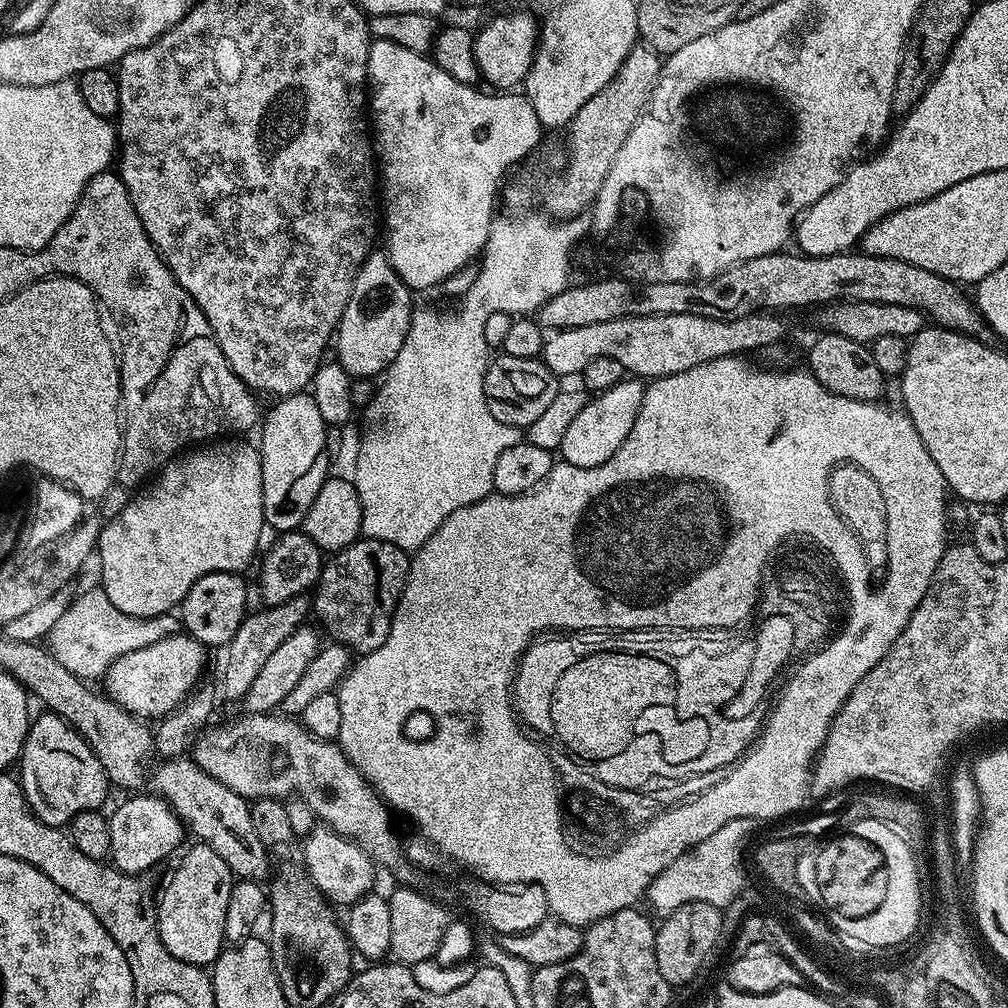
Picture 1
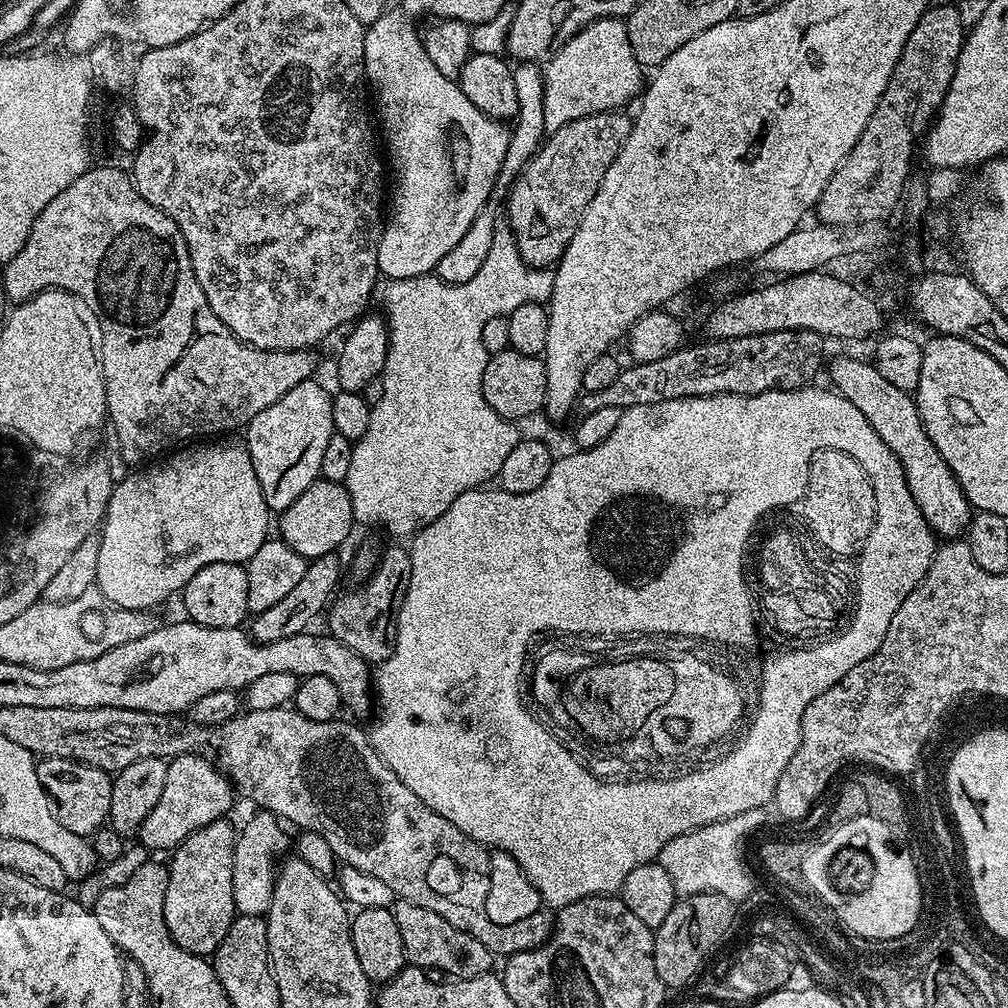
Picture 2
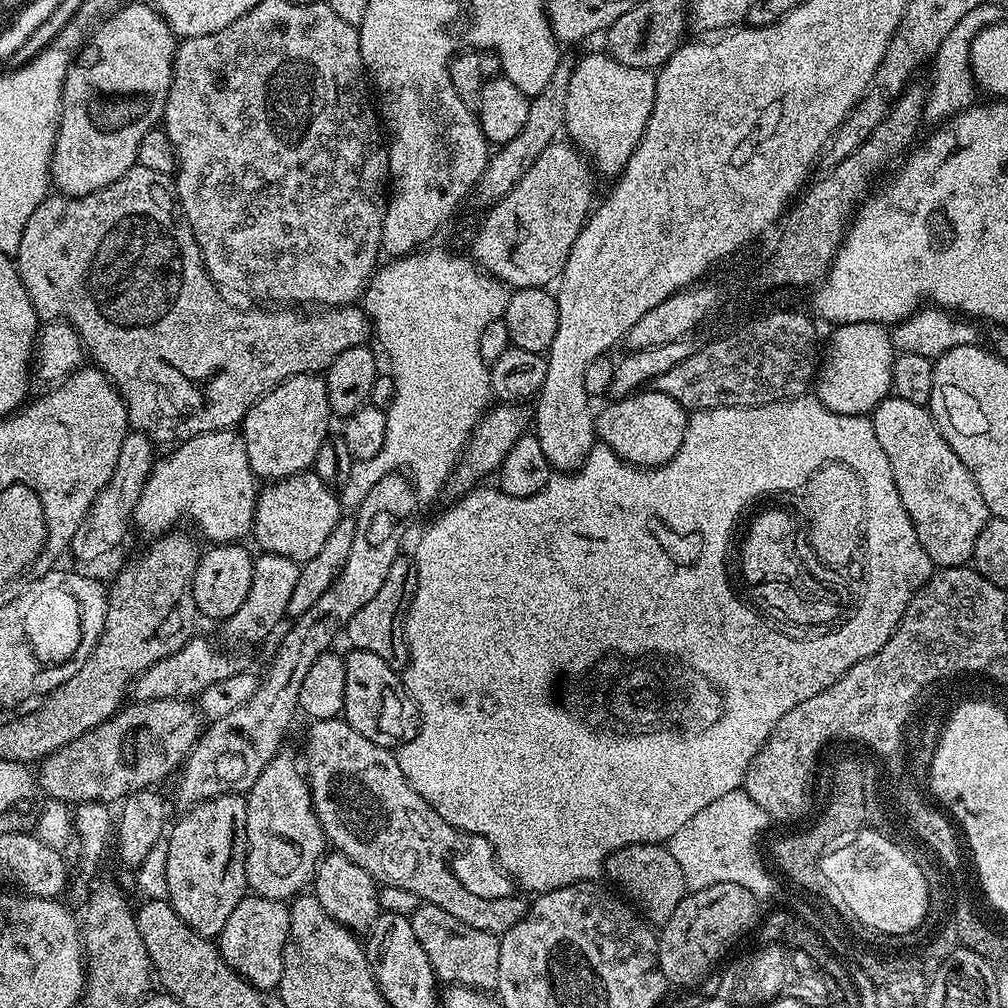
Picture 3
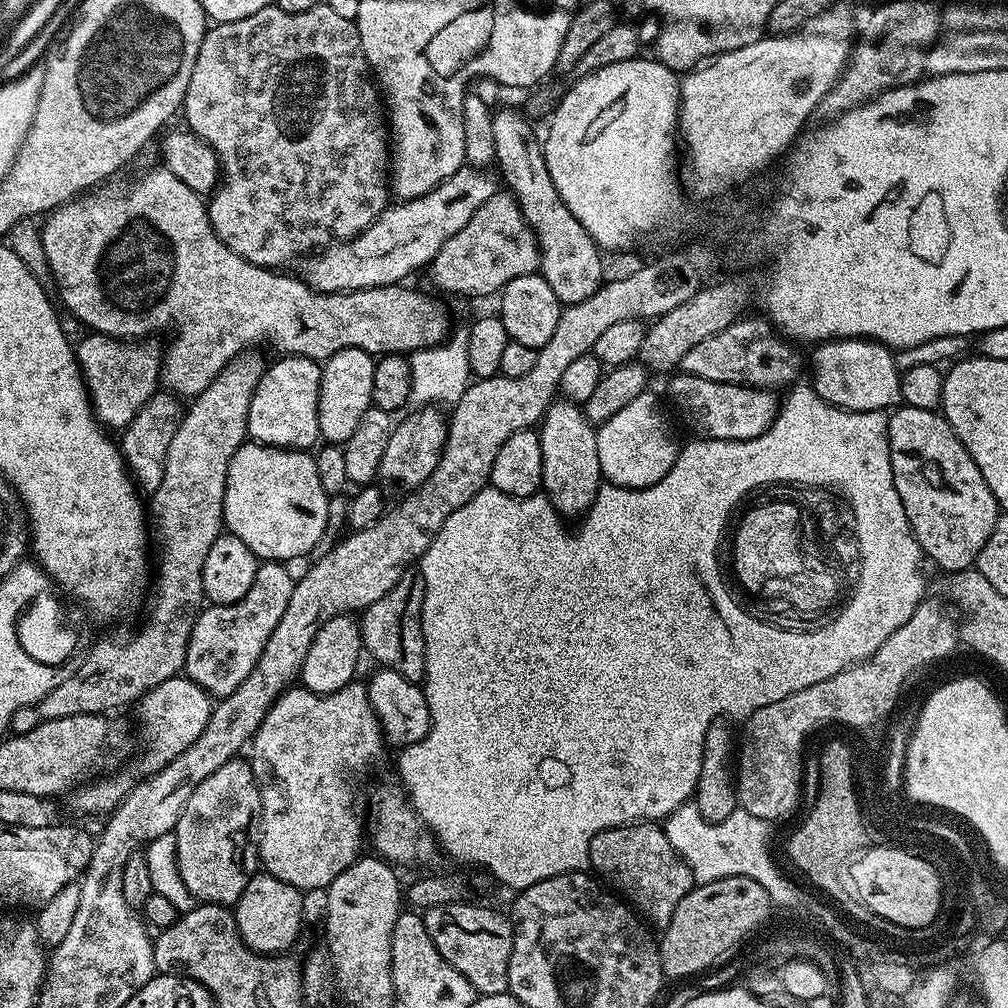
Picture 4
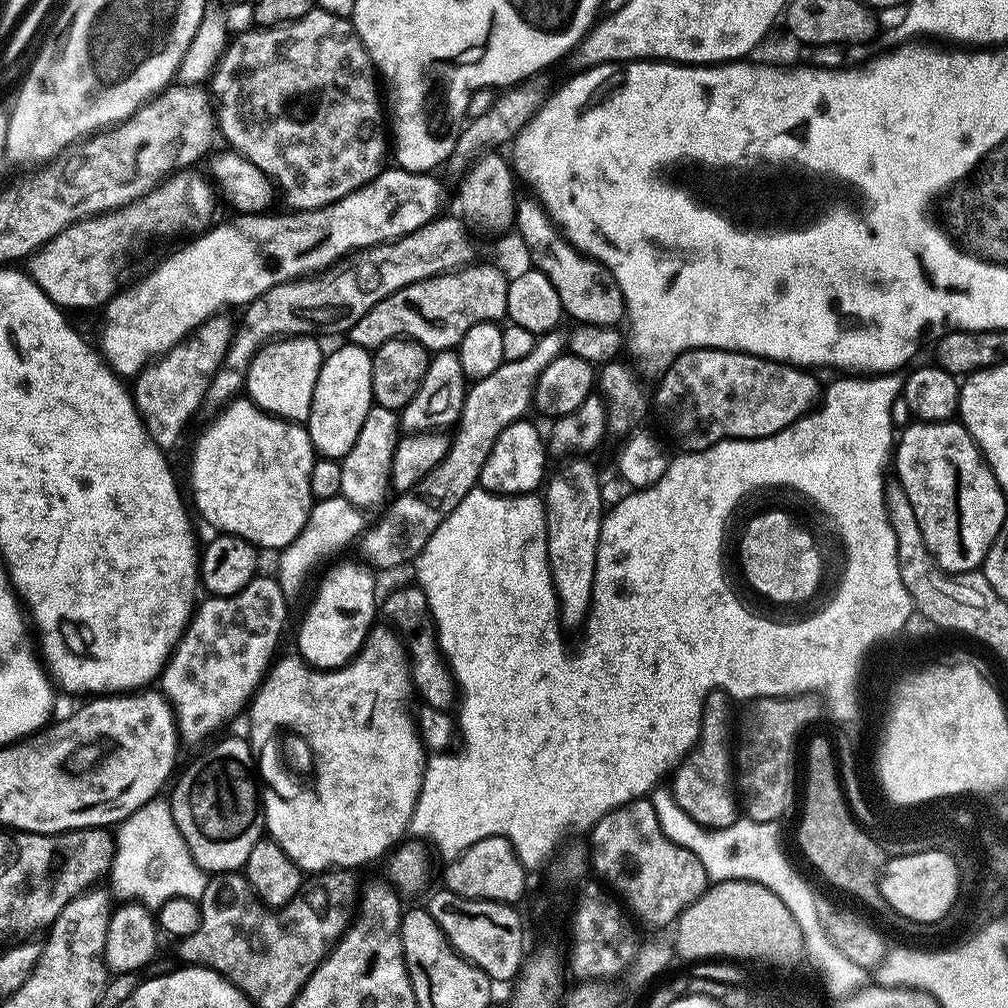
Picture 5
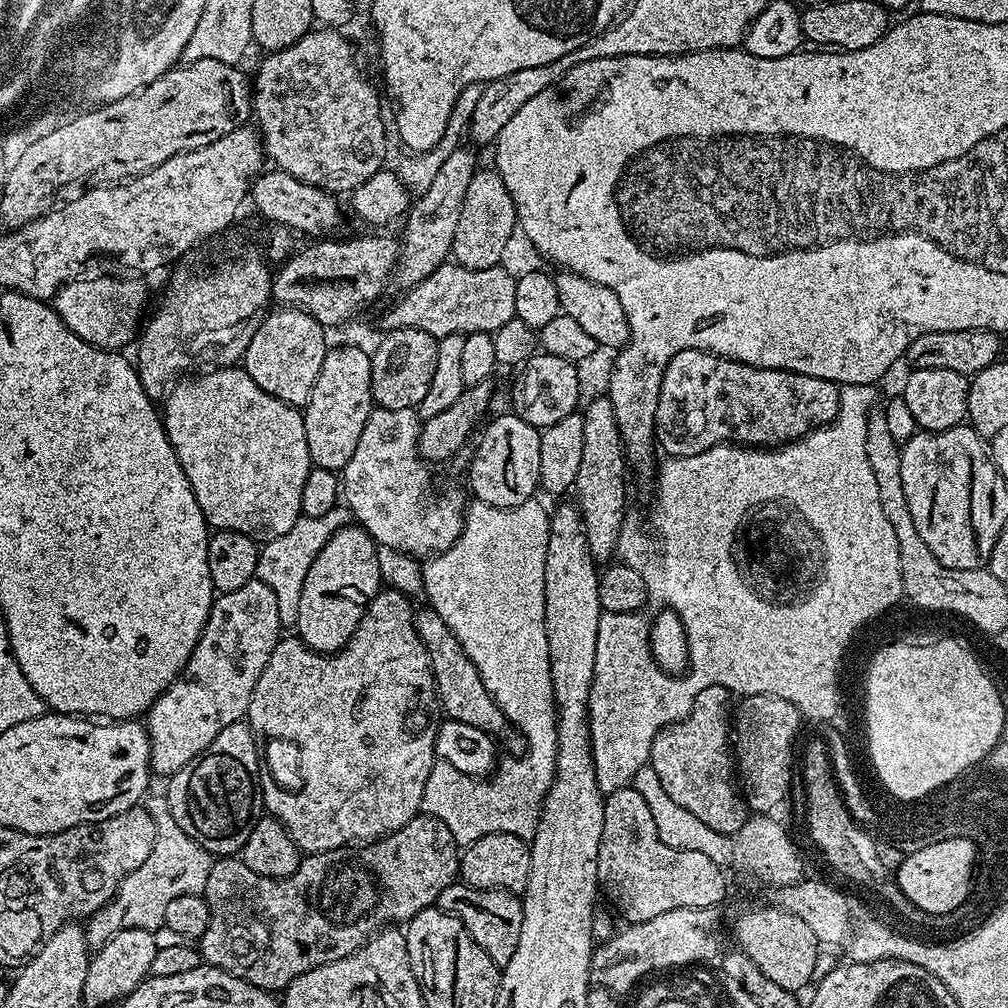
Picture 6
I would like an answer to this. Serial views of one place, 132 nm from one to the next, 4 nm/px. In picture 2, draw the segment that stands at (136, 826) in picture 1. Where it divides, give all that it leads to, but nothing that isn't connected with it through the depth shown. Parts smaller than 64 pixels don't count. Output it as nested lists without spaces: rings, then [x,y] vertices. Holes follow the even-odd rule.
[[[181,754],[167,761],[162,796],[138,831],[139,843],[153,853],[175,850],[194,830],[202,830],[202,826],[210,826],[210,822],[229,815],[234,797],[232,781],[211,759],[196,755]]]

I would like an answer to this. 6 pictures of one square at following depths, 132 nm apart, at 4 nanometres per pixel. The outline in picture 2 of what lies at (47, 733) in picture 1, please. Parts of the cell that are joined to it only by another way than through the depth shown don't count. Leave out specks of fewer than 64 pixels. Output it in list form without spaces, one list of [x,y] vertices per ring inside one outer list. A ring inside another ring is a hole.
[[[45,756],[36,765],[38,782],[46,790],[60,819],[60,825],[66,830],[85,838],[103,829],[109,823],[110,796],[113,777],[101,768],[91,768],[89,764],[80,764],[76,760],[67,760],[57,756]]]

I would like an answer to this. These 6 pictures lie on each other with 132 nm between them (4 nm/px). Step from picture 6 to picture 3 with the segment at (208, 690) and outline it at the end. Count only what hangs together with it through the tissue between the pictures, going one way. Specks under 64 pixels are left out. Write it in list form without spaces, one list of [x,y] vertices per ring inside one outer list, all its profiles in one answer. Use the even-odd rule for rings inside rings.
[[[273,552],[257,555],[252,561],[252,585],[250,594],[246,594],[246,602],[242,602],[242,606],[238,606],[238,610],[234,614],[230,614],[228,620],[223,621],[222,628],[224,628],[225,638],[228,640],[264,640],[280,623],[283,625],[288,616],[290,593],[294,591],[294,586],[298,583],[299,573],[300,564],[290,558],[279,556]]]

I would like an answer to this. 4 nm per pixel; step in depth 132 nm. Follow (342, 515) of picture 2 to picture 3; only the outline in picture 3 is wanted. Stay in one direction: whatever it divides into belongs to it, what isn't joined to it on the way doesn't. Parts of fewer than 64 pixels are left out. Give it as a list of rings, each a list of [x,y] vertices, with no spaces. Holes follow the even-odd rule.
[[[315,471],[299,472],[259,489],[256,497],[254,537],[264,552],[273,552],[297,562],[314,558],[322,550],[330,530],[342,518],[337,493],[318,478]]]

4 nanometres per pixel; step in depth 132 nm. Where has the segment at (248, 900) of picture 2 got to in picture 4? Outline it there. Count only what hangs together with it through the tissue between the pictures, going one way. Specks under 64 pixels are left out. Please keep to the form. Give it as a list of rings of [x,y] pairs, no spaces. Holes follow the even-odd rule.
[[[353,682],[346,685],[342,690],[331,692],[325,696],[320,696],[316,692],[311,692],[303,686],[292,686],[281,694],[281,696],[272,703],[262,726],[256,735],[250,741],[250,763],[252,772],[258,778],[268,776],[268,781],[260,784],[260,815],[258,817],[258,832],[260,828],[260,860],[263,871],[269,872],[274,878],[286,882],[290,886],[307,890],[307,888],[327,889],[329,884],[342,874],[355,860],[360,859],[362,849],[360,849],[360,836],[362,840],[362,820],[356,817],[356,812],[352,809],[352,792],[348,789],[348,784],[344,779],[347,778],[348,772],[360,772],[367,764],[372,764],[386,749],[384,733],[380,731],[378,718],[372,713],[372,707],[368,701],[368,690],[363,683]]]

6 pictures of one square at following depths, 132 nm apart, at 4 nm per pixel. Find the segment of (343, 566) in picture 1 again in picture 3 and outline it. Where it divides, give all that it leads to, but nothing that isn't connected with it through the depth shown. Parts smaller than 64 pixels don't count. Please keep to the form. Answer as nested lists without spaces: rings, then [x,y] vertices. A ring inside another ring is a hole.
[[[411,555],[397,556],[394,566],[390,566],[390,574],[386,574],[386,582],[382,582],[382,590],[350,618],[346,629],[346,637],[352,643],[353,649],[370,654],[378,654],[382,662],[391,668],[403,670],[407,668],[410,659],[410,640],[404,635],[404,623],[408,620],[408,611],[418,590],[418,570],[416,561]]]

